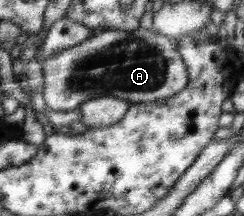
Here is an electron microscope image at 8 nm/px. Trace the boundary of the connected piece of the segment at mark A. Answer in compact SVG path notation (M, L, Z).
M138 27L133 31L95 32L91 38L63 50L42 66L43 99L51 110L73 110L83 102L111 97L129 102L160 103L182 93L189 84L189 71L178 50L177 40L153 30Z

